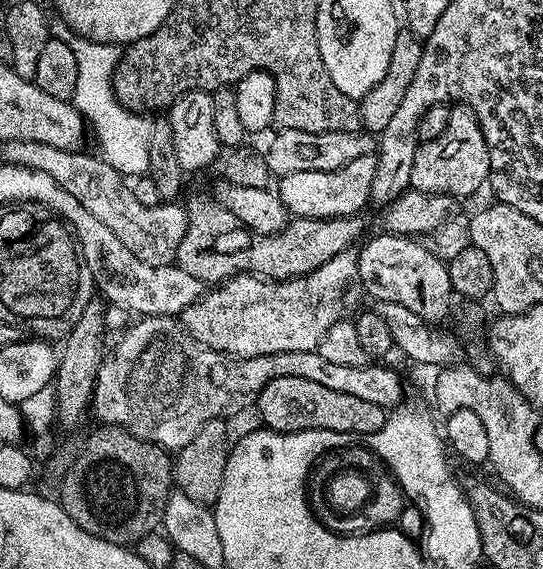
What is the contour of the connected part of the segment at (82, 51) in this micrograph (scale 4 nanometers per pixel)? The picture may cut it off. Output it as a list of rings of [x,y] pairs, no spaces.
[[[60,19],[52,22],[51,33],[56,40],[67,43],[75,55],[78,72],[71,104],[85,118],[92,136],[93,133],[97,136],[97,145],[101,148],[98,149],[99,156],[111,163],[111,167],[115,167],[115,171],[119,171],[126,178],[136,179],[148,174],[153,121],[145,118],[148,116],[144,112],[136,112],[124,106],[113,89],[113,75],[121,61],[122,46],[76,36],[73,28]]]

